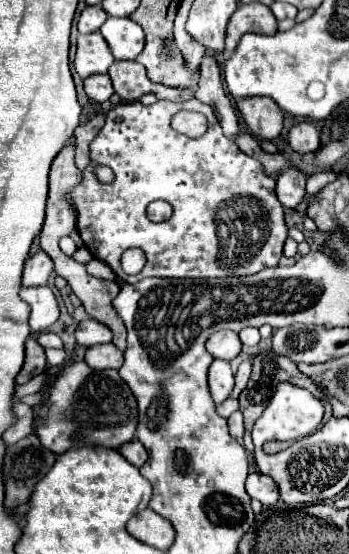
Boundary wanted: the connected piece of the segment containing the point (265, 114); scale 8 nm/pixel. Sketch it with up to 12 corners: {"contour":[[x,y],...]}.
{"contour":[[254,96],[236,104],[256,138],[276,140],[284,112]]}

